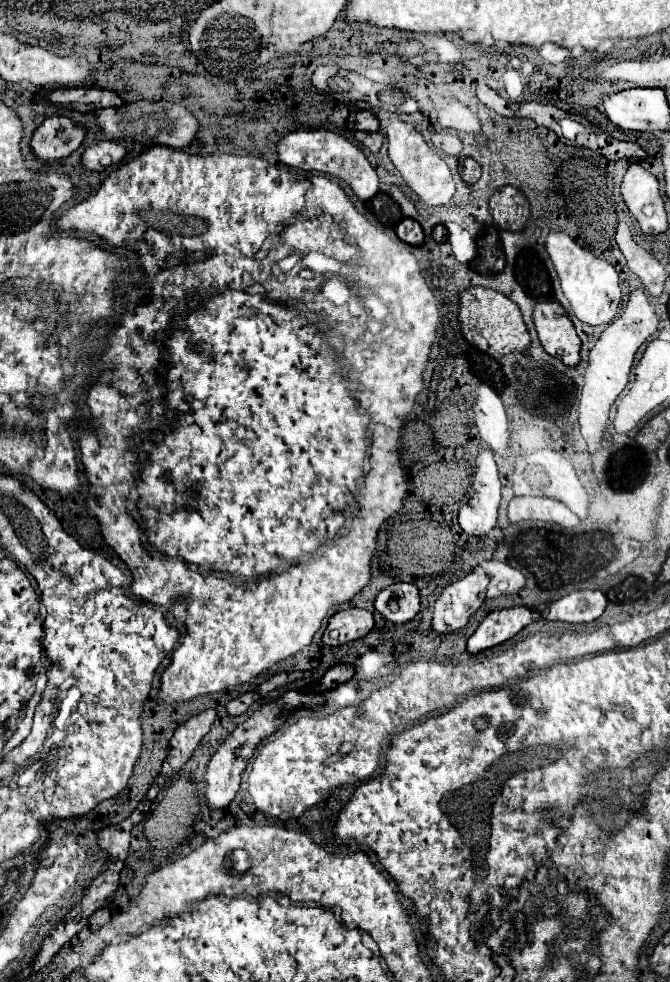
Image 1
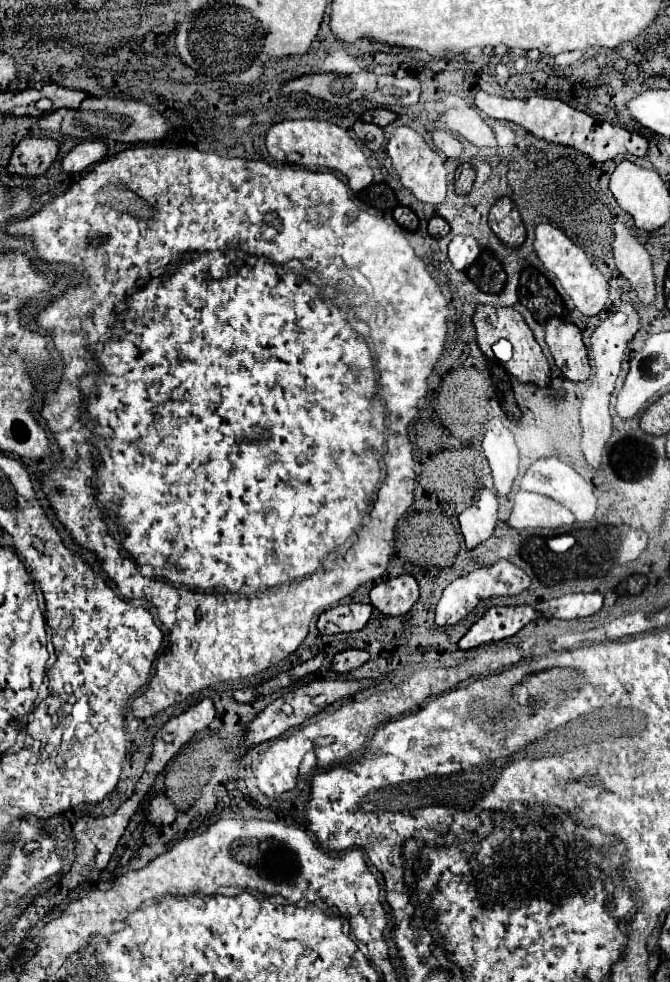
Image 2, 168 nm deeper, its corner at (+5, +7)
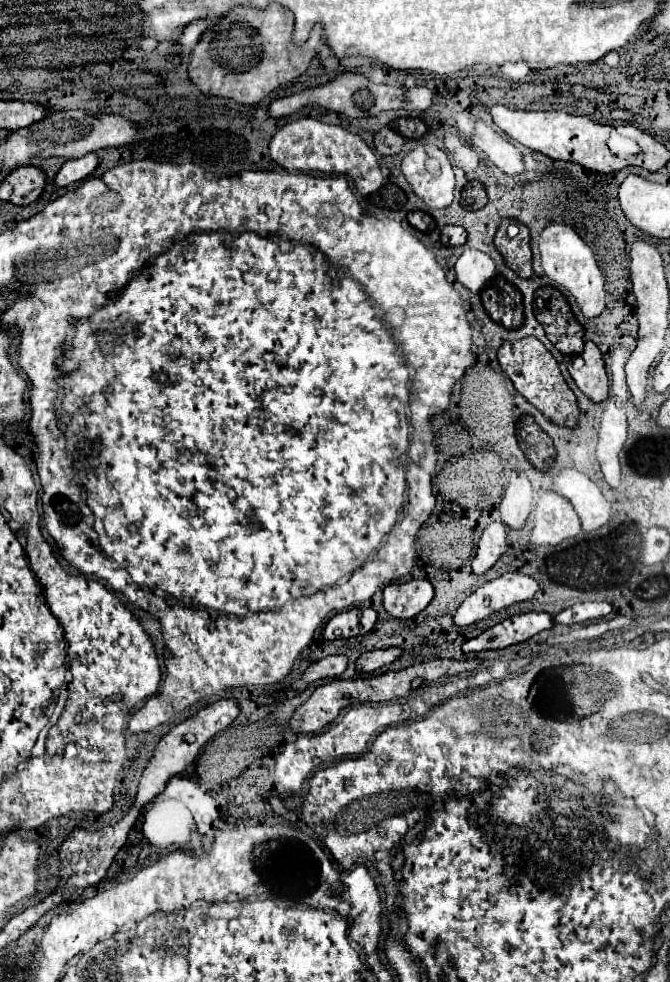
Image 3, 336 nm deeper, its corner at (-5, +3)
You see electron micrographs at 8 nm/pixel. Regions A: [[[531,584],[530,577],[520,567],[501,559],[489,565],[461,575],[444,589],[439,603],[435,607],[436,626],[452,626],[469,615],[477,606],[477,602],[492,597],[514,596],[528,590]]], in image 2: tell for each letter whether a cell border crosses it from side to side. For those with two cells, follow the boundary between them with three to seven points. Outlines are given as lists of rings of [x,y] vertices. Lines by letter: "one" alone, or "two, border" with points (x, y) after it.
A: one

